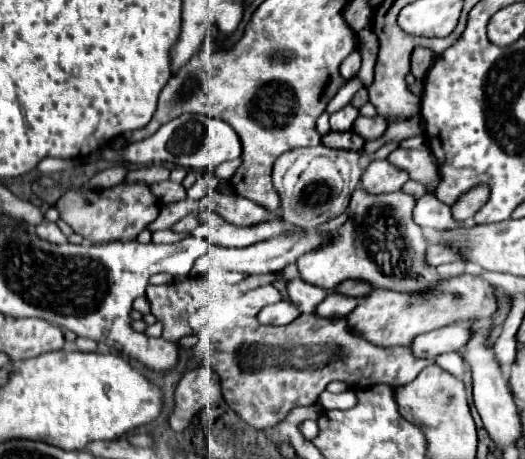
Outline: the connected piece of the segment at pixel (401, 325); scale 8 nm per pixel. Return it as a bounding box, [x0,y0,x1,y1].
[347,274,497,346]

